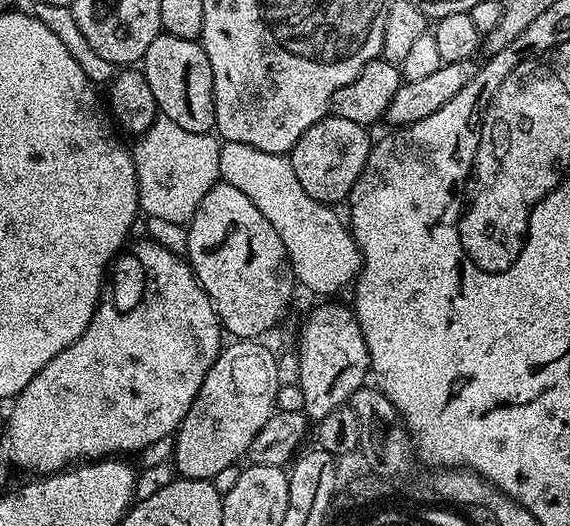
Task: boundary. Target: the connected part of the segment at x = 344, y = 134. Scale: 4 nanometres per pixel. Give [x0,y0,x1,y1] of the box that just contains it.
[288,114,371,205]

